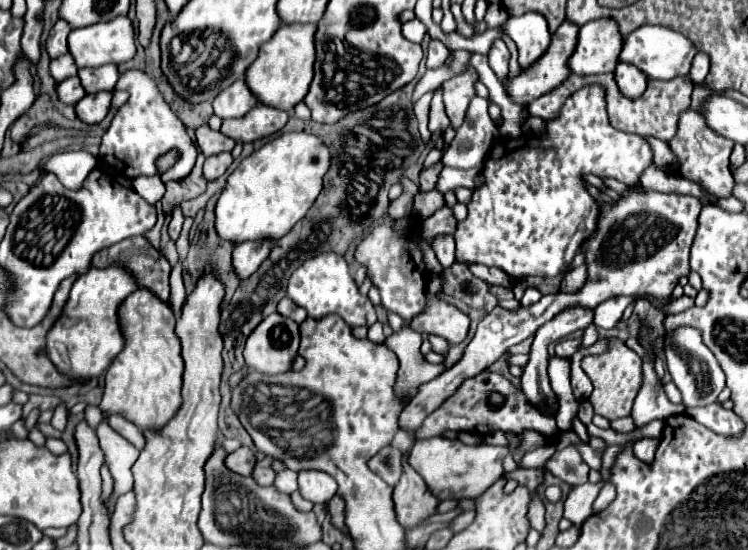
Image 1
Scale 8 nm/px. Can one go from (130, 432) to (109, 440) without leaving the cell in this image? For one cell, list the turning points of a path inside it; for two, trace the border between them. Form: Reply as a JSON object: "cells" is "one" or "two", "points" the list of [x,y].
{"cells":"two","points":[[107,417],[107,421],[110,425],[110,428],[118,432],[120,436],[126,438],[128,442],[134,444]]}

